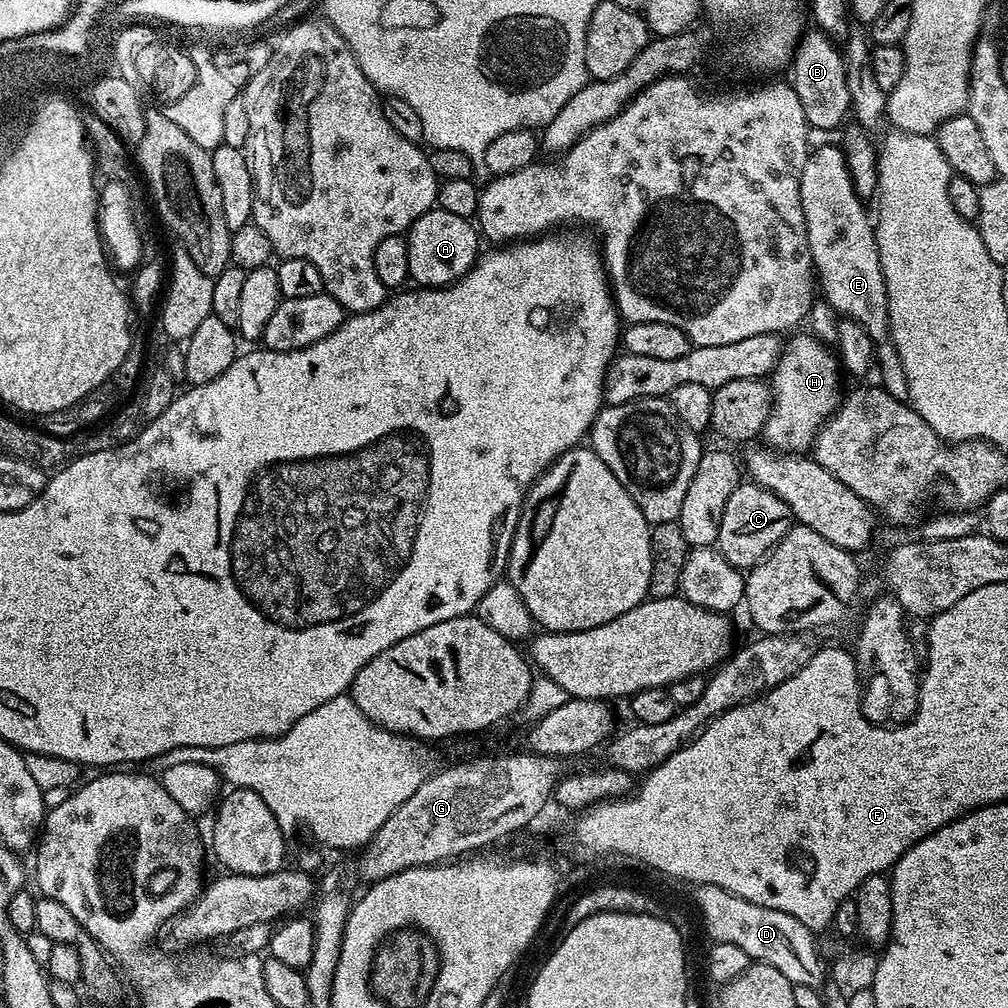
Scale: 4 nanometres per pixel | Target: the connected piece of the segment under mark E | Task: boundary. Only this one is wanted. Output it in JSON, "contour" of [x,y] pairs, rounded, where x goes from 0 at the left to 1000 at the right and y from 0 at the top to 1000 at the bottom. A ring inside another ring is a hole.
{"contour":[[[828,142],[817,143],[814,147],[807,146],[803,150],[800,157],[800,165],[796,165],[796,181],[794,182],[794,195],[796,196],[796,212],[800,212],[800,236],[802,237],[802,243],[804,244],[804,252],[806,253],[806,265],[809,273],[812,275],[812,286],[815,289],[816,297],[821,299],[822,304],[832,312],[834,314],[851,319],[851,323],[855,323],[859,327],[859,331],[863,331],[867,345],[867,357],[871,362],[871,369],[873,365],[873,377],[872,380],[883,390],[887,395],[891,395],[895,398],[901,397],[901,380],[897,374],[897,368],[893,362],[893,356],[889,353],[889,346],[885,344],[885,334],[881,331],[881,297],[879,296],[879,280],[877,279],[877,273],[875,272],[875,264],[873,263],[873,257],[871,256],[871,244],[869,243],[869,227],[867,225],[866,215],[861,214],[861,210],[857,207],[859,204],[858,199],[853,196],[851,191],[848,190],[847,181],[844,179],[843,169],[840,167],[839,157],[837,151],[833,145]]]}

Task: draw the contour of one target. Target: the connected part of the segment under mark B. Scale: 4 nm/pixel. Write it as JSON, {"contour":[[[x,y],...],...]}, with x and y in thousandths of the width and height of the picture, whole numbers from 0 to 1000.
{"contour":[[[806,30],[803,36],[802,33],[795,35],[790,52],[786,55],[785,71],[784,82],[788,93],[792,93],[792,101],[796,101],[796,109],[800,109],[803,128],[810,130],[811,127],[813,131],[829,126],[832,128],[838,122],[837,117],[842,116],[845,98],[839,85],[837,54],[830,41],[813,30]]]}

